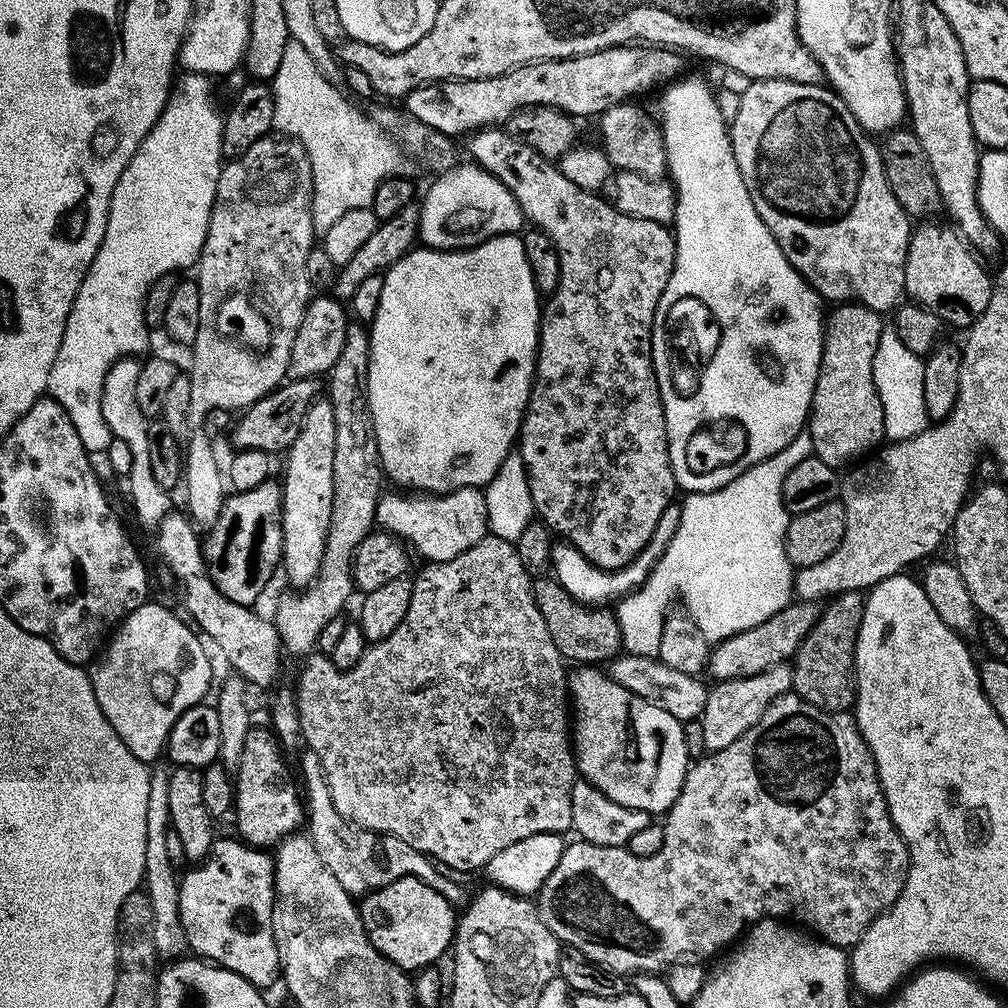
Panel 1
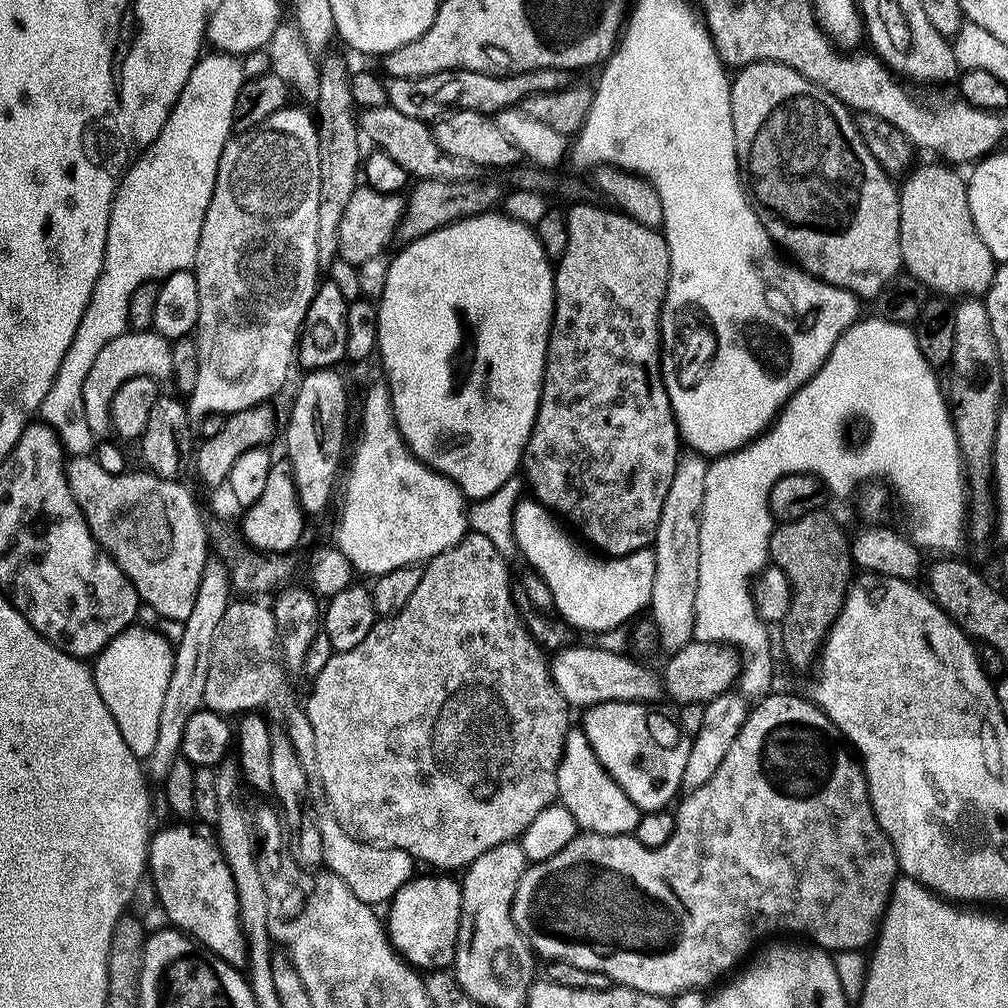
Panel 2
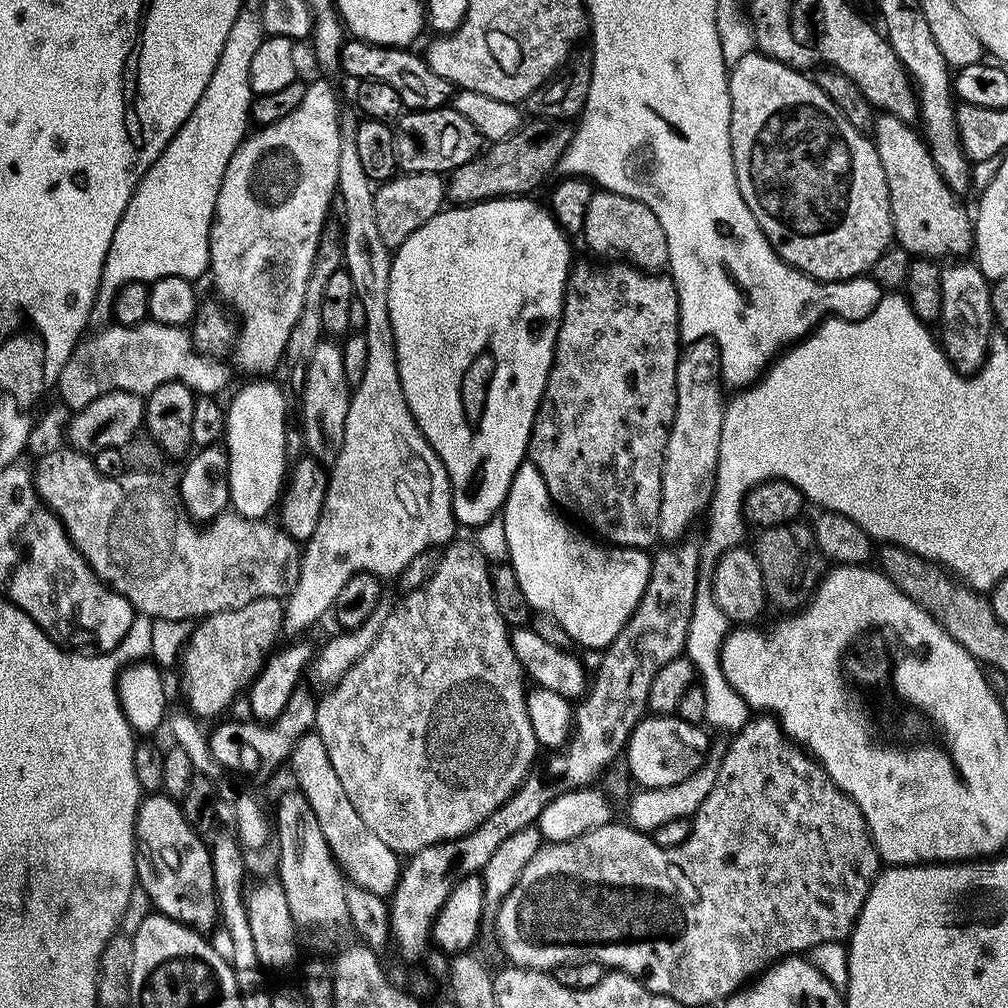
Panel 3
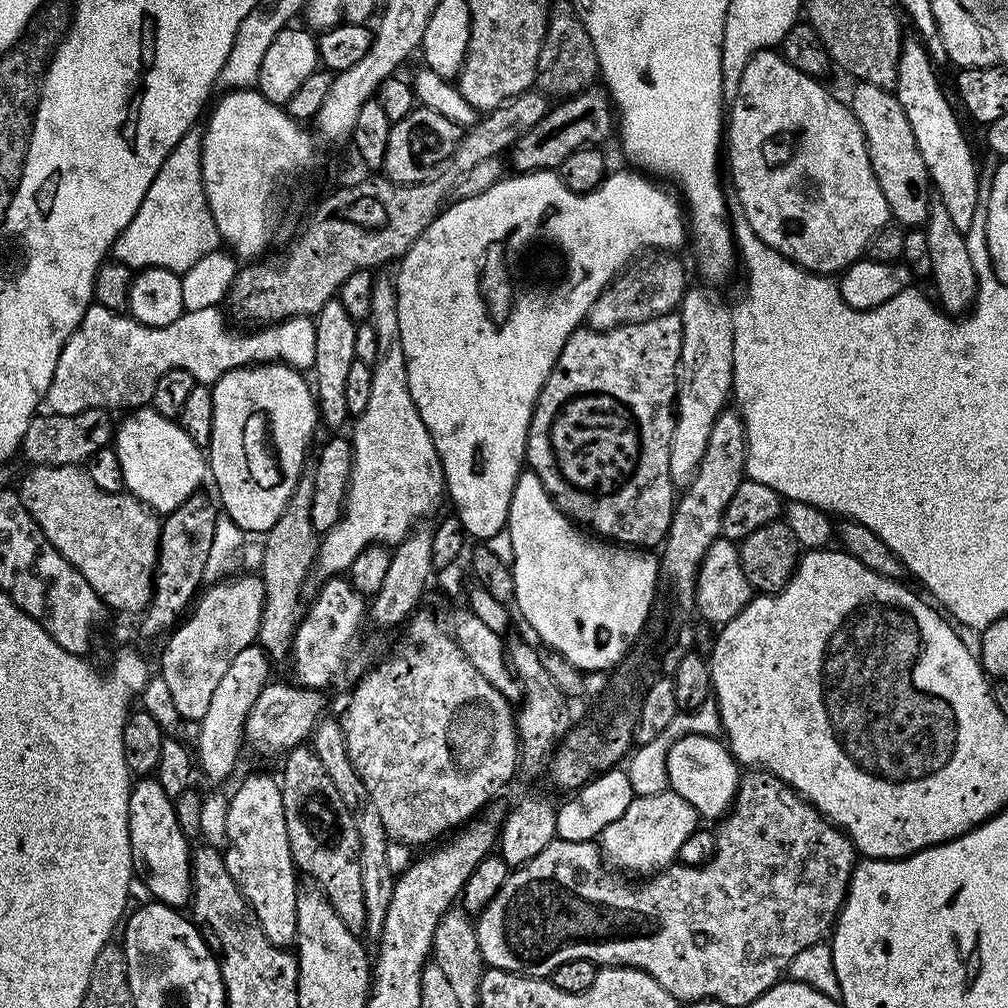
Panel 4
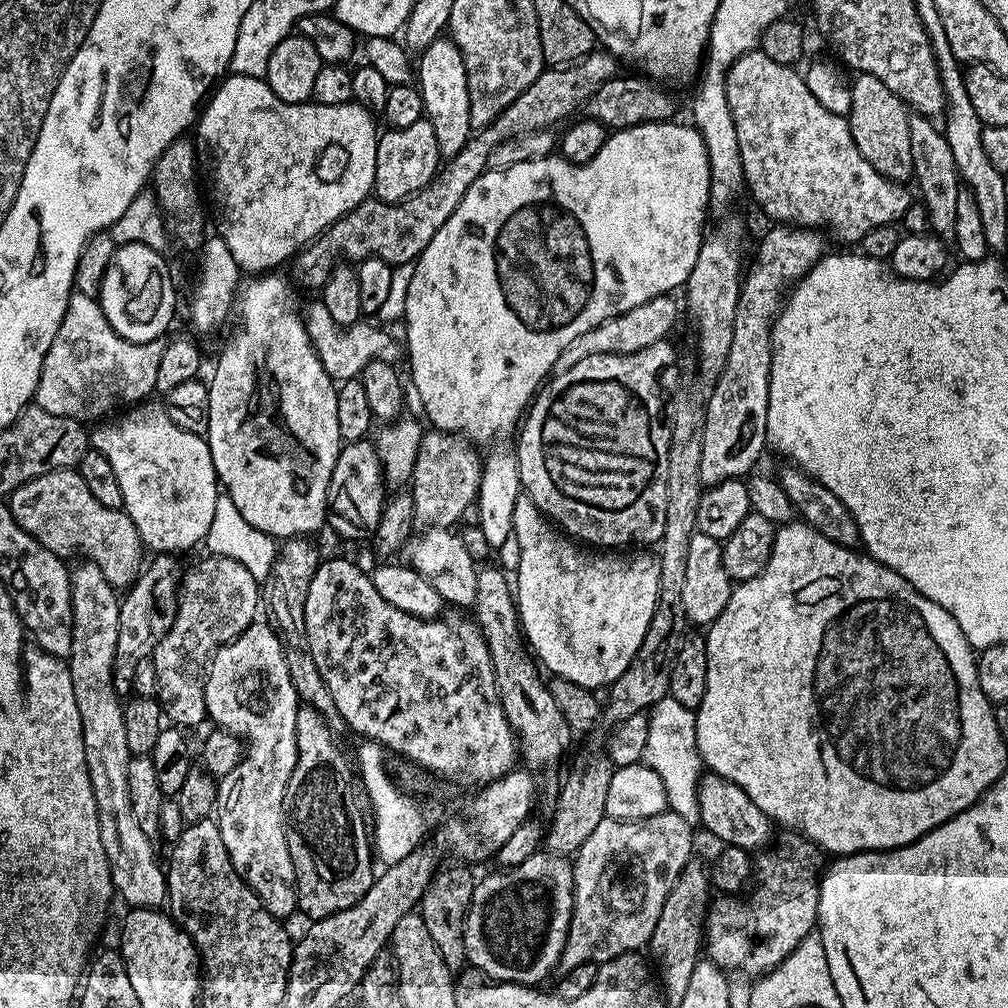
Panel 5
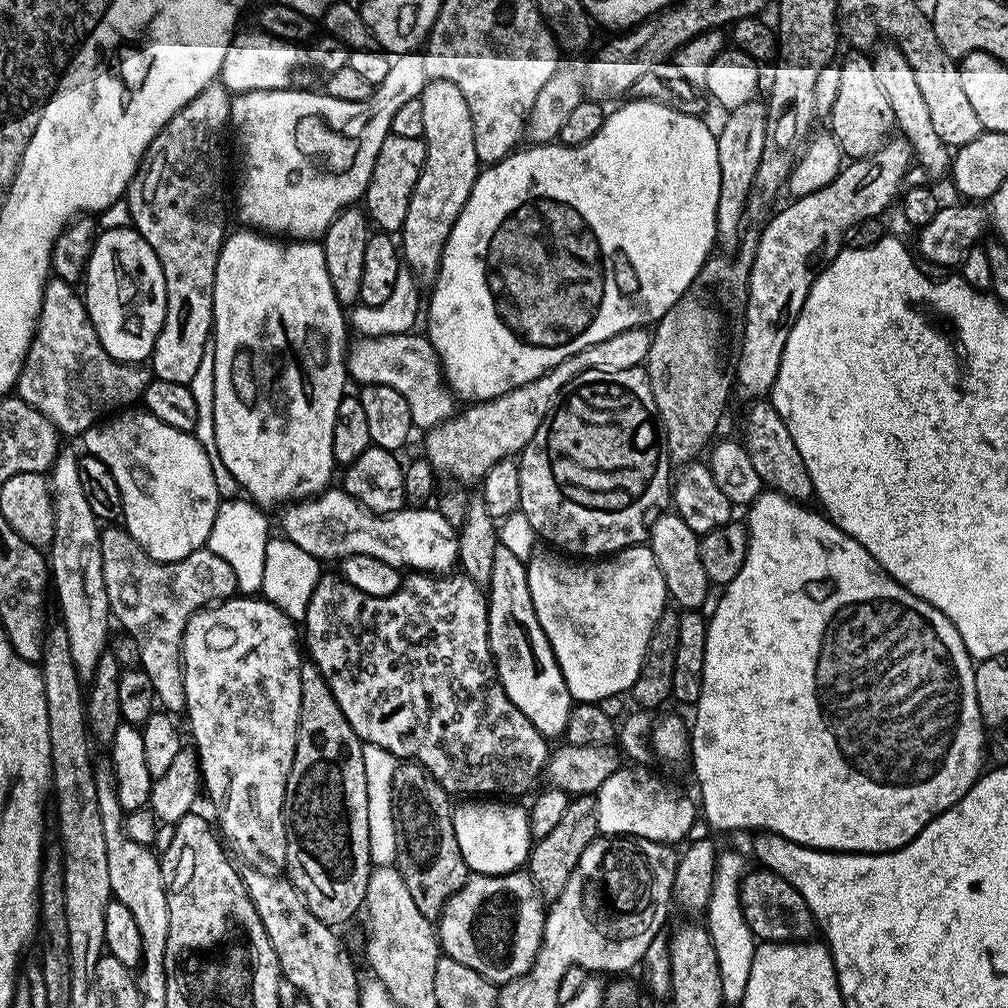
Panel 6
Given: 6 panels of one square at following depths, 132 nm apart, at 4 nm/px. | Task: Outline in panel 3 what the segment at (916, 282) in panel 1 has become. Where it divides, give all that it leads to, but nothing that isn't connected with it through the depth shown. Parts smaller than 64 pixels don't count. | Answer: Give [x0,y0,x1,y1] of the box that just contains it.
[871,114,972,258]

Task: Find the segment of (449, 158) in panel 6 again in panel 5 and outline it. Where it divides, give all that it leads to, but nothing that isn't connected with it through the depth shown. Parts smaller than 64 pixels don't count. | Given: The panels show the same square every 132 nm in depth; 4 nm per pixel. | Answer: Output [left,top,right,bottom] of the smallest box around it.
[414,38,474,157]

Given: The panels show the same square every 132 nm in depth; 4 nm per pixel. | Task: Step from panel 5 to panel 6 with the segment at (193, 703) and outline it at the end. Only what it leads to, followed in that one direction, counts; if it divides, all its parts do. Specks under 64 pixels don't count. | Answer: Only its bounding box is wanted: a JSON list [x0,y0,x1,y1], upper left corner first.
[100,526,237,714]

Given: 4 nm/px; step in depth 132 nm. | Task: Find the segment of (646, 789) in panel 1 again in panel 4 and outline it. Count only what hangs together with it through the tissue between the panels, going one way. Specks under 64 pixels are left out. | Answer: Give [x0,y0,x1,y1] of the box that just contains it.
[662,734,742,822]

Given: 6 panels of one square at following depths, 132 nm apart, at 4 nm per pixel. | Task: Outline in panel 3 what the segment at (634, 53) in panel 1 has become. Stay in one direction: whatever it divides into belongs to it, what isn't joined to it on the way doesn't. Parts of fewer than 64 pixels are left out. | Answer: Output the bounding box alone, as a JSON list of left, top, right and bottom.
[340,38,454,112]

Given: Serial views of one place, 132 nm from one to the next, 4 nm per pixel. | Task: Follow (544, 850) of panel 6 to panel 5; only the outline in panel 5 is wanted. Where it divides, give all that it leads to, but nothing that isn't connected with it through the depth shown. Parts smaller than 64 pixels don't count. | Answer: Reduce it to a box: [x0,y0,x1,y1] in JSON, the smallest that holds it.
[546,748,614,857]

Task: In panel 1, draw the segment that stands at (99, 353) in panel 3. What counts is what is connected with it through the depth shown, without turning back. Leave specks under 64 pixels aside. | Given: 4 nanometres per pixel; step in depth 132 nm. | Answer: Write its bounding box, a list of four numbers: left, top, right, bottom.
[102,358,174,530]

